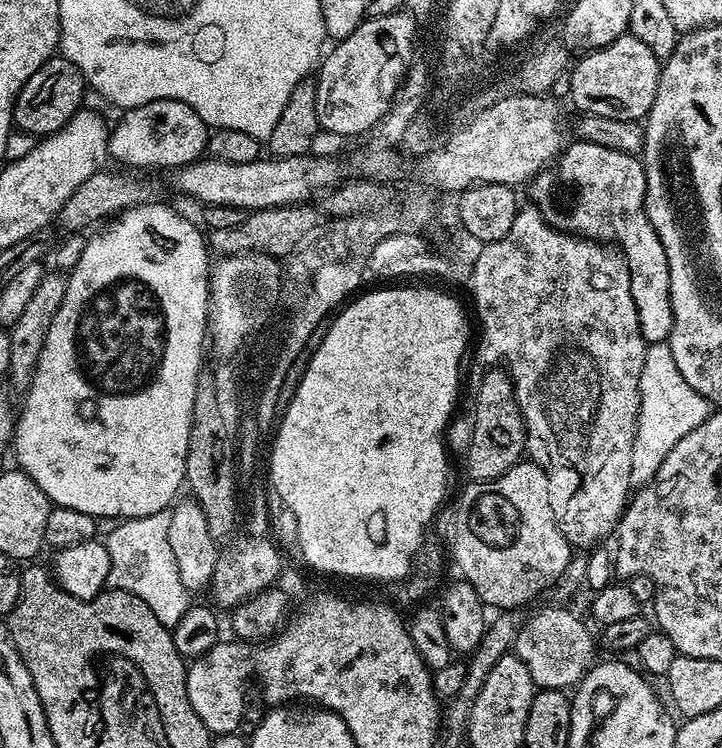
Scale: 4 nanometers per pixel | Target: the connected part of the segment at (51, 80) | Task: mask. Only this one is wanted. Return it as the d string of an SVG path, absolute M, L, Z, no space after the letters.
M60 54L53 56L28 79L26 86L22 86L12 111L15 127L35 138L51 136L59 128L66 126L75 112L81 111L85 91L86 81L78 70L76 61L65 60Z

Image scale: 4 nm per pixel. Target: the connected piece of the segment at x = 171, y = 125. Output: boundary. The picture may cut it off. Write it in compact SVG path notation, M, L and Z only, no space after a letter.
M155 100L154 102L146 102L137 108L129 108L121 116L124 117L122 117L117 124L114 124L114 127L111 129L108 138L108 154L113 161L117 160L120 164L129 164L129 166L132 167L129 169L140 170L136 168L168 168L167 170L175 170L184 164L192 164L195 160L199 160L205 155L210 135L209 125L205 124L203 118L201 118L201 116L199 116L199 114L197 114L186 102L178 102L177 100Z

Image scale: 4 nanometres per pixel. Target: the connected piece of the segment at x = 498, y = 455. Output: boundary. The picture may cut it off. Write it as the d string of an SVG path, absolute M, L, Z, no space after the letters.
M492 366L476 388L476 409L472 412L472 437L468 440L468 472L473 481L493 480L521 463L524 444L529 443L524 415L516 401L512 377L500 366Z

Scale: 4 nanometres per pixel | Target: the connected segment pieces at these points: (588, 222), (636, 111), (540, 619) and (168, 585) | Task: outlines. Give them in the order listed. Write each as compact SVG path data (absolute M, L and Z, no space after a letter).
M569 143L551 166L532 177L531 203L540 209L540 215L553 228L618 245L619 251L628 260L630 288L645 341L648 344L663 344L674 326L670 270L666 262L666 250L644 209L644 165L637 157L625 152L597 144L575 143Z
M625 34L577 60L580 61L577 64L575 61L570 72L573 80L570 103L577 108L577 113L637 122L647 117L658 94L662 62L646 42L638 42L638 38Z
M568 606L556 607L560 608L544 608L533 616L529 615L518 630L514 645L514 654L522 662L526 662L526 670L530 670L530 678L537 689L568 690L579 685L594 660L592 636L588 633L587 626Z
M165 510L133 520L123 519L118 530L106 538L110 554L107 587L142 598L142 602L154 610L154 618L158 618L158 622L169 630L178 622L178 618L182 618L182 614L186 614L190 603L189 590L182 586L182 574L178 574L174 550L170 550L168 531L171 517L171 511Z

